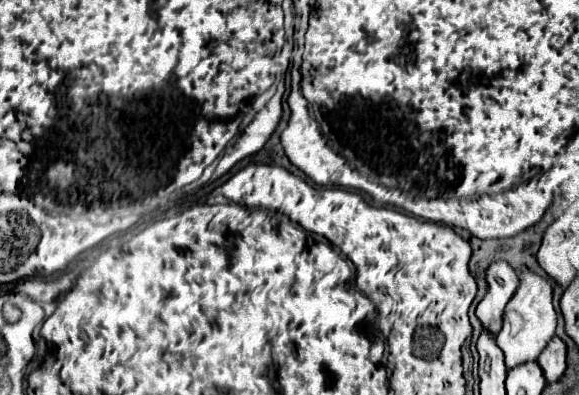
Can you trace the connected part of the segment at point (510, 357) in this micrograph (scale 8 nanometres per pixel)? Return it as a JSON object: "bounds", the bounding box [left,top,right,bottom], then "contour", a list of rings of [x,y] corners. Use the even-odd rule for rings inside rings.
{"bounds":[497,271,557,369],"contour":[[[531,271],[521,273],[521,285],[517,293],[511,297],[511,301],[507,303],[503,329],[497,335],[497,345],[501,347],[505,355],[507,369],[513,369],[527,361],[537,361],[539,353],[543,353],[543,349],[555,335],[557,317],[555,317],[555,309],[551,303],[551,293],[553,293],[553,287],[545,277],[539,277]]]}

